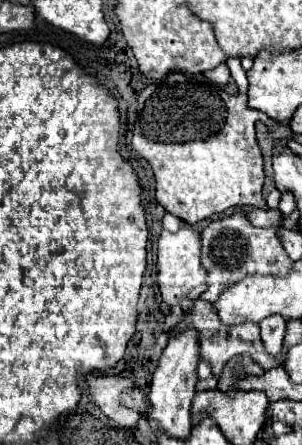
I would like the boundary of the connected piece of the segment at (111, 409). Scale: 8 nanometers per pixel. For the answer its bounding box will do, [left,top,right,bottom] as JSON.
[85,374,141,428]

